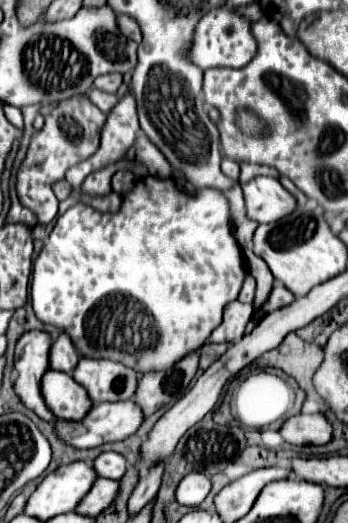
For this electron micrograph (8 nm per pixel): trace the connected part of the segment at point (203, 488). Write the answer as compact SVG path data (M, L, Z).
M189 473L179 481L175 489L175 499L179 505L195 507L207 497L209 489L211 489L209 477L205 477L203 473Z

